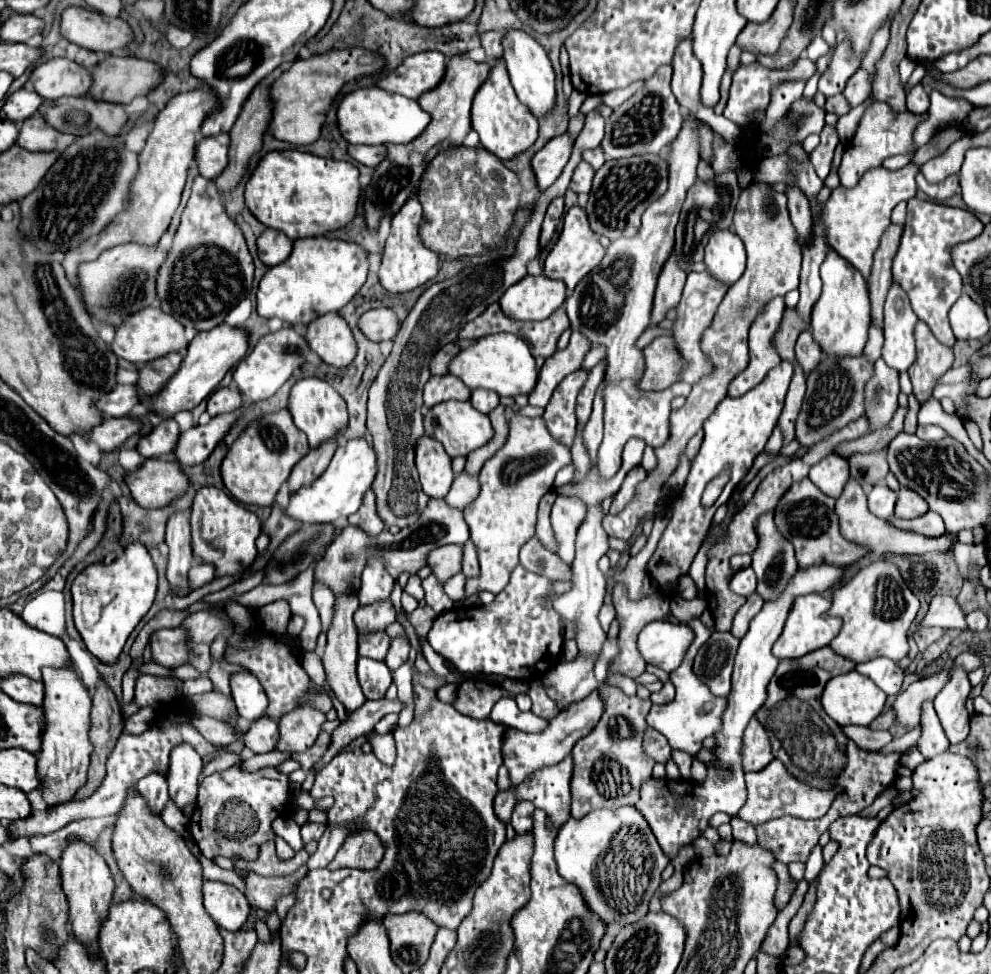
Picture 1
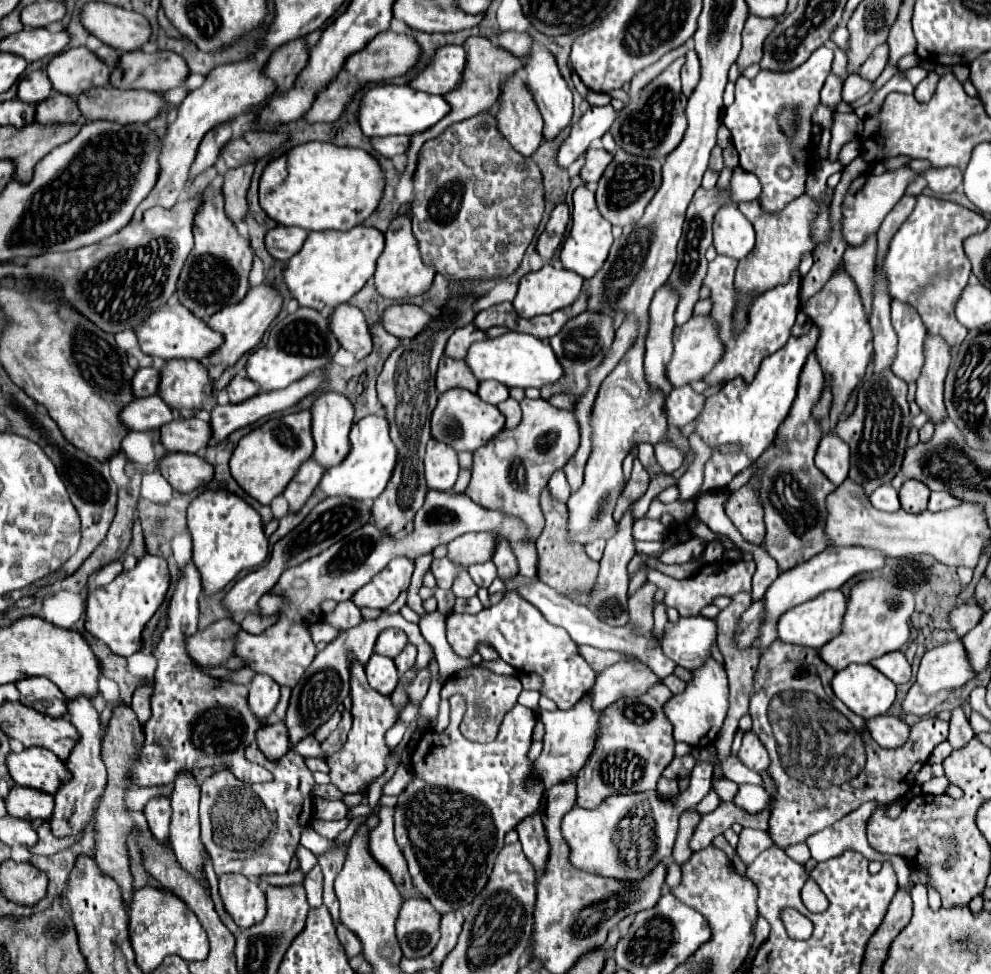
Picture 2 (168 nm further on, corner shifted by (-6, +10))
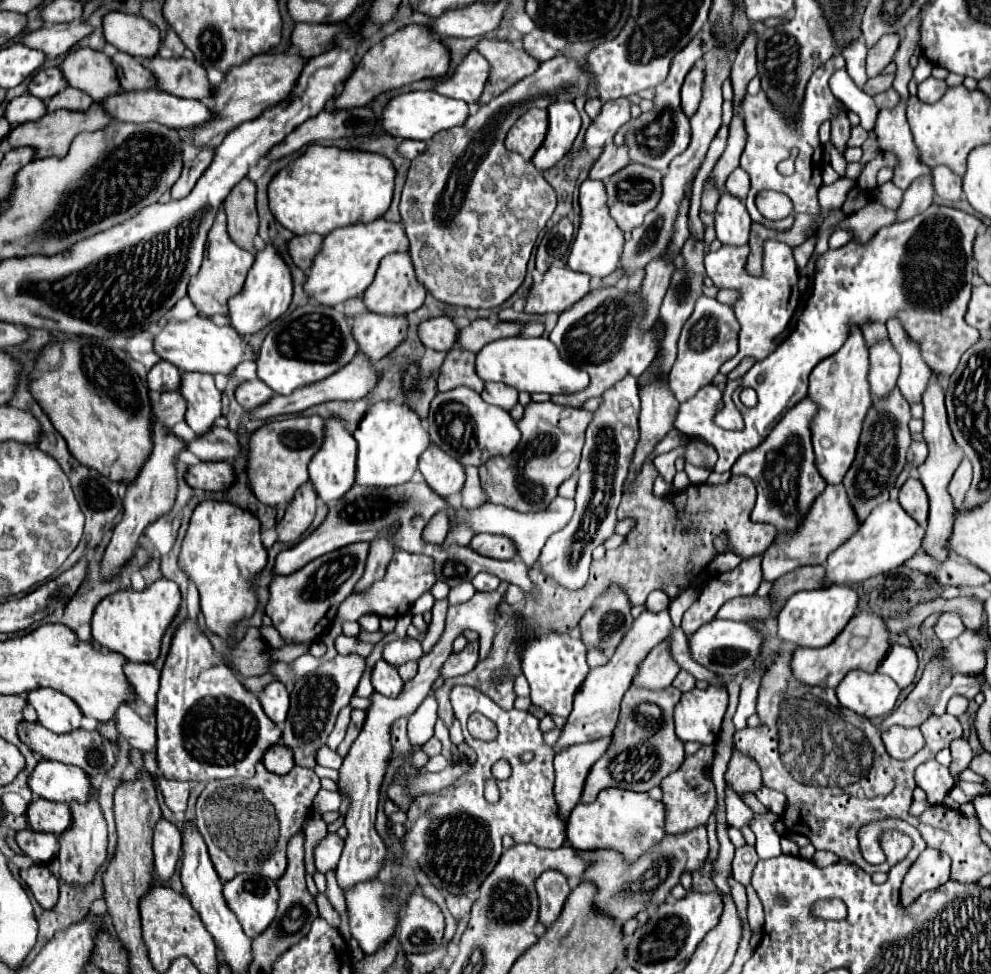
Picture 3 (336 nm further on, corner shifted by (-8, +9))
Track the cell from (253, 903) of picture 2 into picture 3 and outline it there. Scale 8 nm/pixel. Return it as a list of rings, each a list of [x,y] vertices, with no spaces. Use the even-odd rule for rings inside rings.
[[[240,873],[224,885],[224,899],[226,899],[226,905],[230,907],[230,911],[238,917],[244,933],[250,939],[254,939],[272,923],[276,909],[278,909],[280,893],[278,893],[278,887],[272,879],[268,879],[260,873]]]

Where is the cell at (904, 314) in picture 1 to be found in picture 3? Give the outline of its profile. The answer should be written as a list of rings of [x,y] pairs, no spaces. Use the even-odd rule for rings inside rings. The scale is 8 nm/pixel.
[[[892,319],[886,323],[886,327],[894,349],[900,355],[898,389],[908,403],[920,403],[932,371],[924,365],[924,359],[920,357],[920,349],[916,349],[916,343],[904,333],[900,321]]]

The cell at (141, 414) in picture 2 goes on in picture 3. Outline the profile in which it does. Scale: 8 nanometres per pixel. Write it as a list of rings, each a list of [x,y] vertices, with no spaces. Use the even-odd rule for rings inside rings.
[[[180,391],[162,393],[160,401],[154,407],[154,417],[162,421],[168,429],[184,421],[184,413],[186,413],[186,399],[180,395]]]

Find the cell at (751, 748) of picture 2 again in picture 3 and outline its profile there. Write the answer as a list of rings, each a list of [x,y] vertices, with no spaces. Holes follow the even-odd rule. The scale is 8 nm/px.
[[[738,753],[732,755],[732,759],[728,761],[728,769],[726,769],[726,785],[738,795],[746,795],[746,793],[756,793],[762,785],[762,777],[760,777],[760,769],[754,761],[748,761],[748,757],[740,757]]]

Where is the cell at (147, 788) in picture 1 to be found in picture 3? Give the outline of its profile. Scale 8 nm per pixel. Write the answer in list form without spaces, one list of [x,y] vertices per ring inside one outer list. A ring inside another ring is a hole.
[[[160,819],[160,823],[154,829],[154,857],[156,857],[154,865],[156,865],[156,875],[162,881],[172,879],[178,865],[180,849],[182,849],[182,837],[176,825],[172,825],[166,819]]]

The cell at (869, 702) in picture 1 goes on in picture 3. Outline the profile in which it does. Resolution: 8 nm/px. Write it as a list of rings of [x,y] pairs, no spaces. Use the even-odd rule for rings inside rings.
[[[850,671],[840,685],[836,695],[842,707],[856,711],[866,719],[888,715],[900,695],[900,687],[882,673]]]

